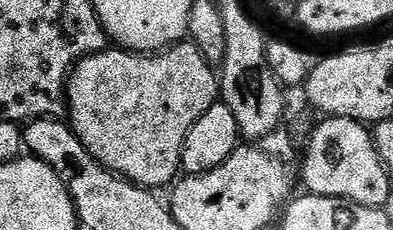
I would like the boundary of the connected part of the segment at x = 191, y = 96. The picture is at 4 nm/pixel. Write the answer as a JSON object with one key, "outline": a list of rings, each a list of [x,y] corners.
{"outline":[[[182,40],[155,54],[106,48],[99,54],[87,55],[73,67],[67,83],[67,121],[87,152],[91,152],[95,161],[106,166],[112,174],[120,174],[137,186],[168,187],[181,170],[181,153],[187,132],[191,132],[195,120],[199,120],[199,116],[218,101],[218,71],[194,42]]]}

